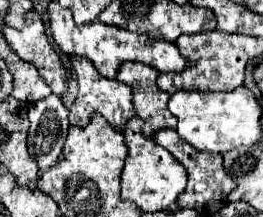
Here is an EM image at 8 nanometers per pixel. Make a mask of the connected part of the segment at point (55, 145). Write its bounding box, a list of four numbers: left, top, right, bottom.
[28,94,68,174]

